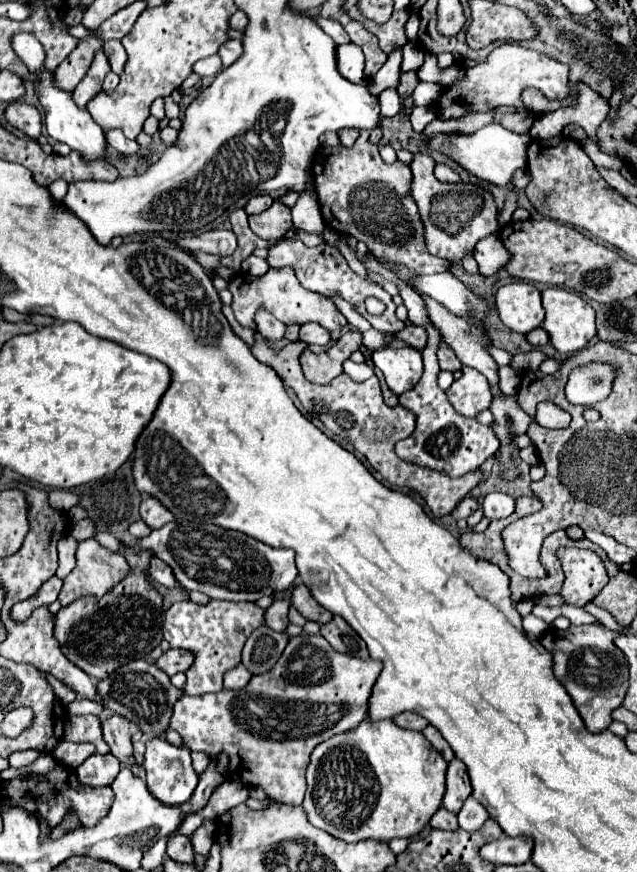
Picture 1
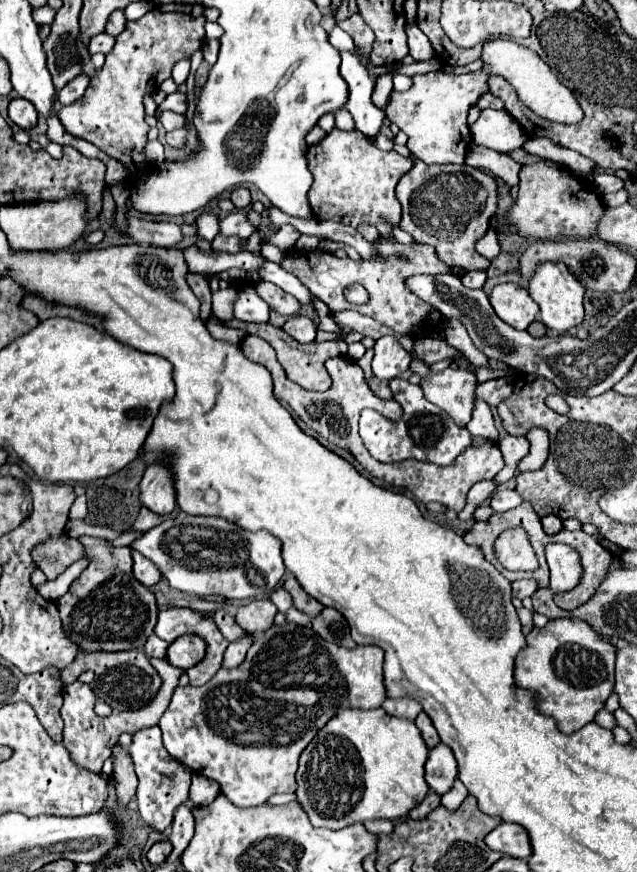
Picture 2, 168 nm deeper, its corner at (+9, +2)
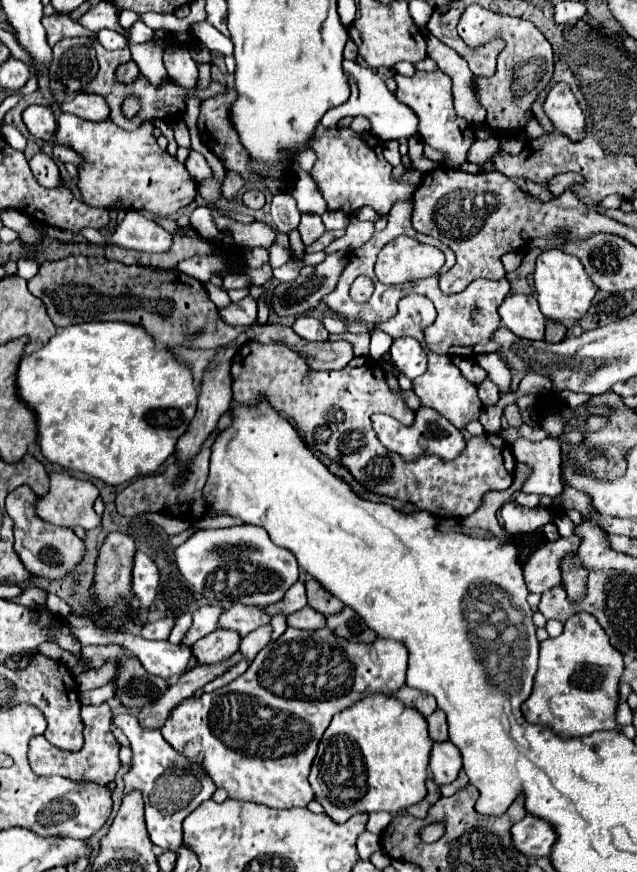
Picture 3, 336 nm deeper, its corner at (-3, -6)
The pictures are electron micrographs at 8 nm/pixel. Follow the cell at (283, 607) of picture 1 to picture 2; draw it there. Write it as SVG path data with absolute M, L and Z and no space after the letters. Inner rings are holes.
M258 599L258 601L250 601L246 605L240 605L236 611L236 623L248 631L248 633L262 633L268 627L272 627L276 615L276 607L274 603L270 603L270 599Z

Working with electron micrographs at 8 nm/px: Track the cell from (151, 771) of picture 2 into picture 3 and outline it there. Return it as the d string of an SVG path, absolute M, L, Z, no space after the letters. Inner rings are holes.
M118 713L112 717L114 727L118 727L130 741L132 747L132 769L124 775L124 785L128 791L140 789L146 805L146 825L154 845L162 849L176 851L182 845L182 821L204 801L212 797L216 785L208 777L200 765L190 763L184 755L180 755L172 745L166 743L160 731L144 731L138 727L134 717L128 713Z

